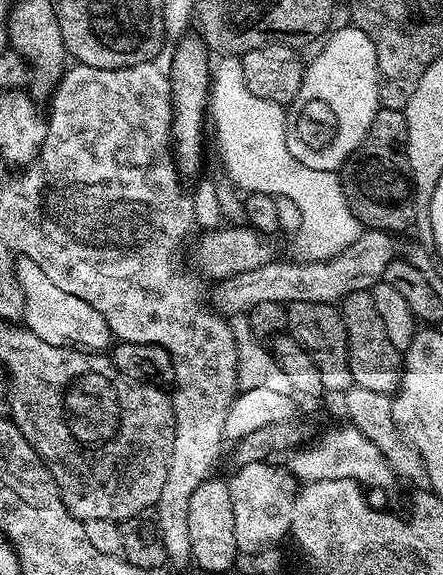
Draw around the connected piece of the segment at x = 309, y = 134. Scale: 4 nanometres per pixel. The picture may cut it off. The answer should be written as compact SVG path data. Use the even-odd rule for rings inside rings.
M354 26L336 27L322 44L323 49L306 65L297 98L286 109L287 145L301 166L339 172L359 148L381 107L377 50L369 34Z

